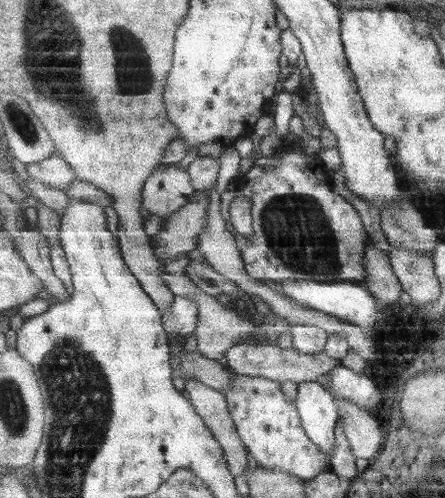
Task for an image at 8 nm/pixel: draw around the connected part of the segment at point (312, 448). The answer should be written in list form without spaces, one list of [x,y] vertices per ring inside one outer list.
[[[238,374],[234,376],[232,389],[223,394],[227,398],[228,408],[234,419],[239,437],[243,440],[253,459],[257,462],[258,467],[287,472],[306,481],[317,478],[323,472],[331,470],[332,458],[328,454],[323,454],[318,445],[311,441],[311,438],[306,434],[296,400],[293,403],[285,398],[285,394],[281,392],[280,382],[275,382],[270,378],[248,377]]]

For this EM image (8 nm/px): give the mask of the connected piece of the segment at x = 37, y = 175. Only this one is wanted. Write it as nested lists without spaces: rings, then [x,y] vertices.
[[[57,153],[43,162],[27,165],[27,173],[40,183],[64,191],[78,178],[67,159]]]

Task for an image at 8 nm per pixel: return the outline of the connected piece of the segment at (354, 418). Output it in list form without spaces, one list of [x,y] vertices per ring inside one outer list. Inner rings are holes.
[[[335,399],[341,424],[357,458],[370,462],[382,450],[385,430],[379,426],[379,420],[371,416],[368,410],[353,403],[353,400]]]

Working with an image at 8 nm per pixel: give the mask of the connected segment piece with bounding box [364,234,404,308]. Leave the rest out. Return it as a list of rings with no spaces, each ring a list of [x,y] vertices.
[[[369,234],[366,246],[366,269],[368,275],[364,283],[365,287],[378,298],[382,307],[399,302],[404,291],[402,283],[394,273],[390,257],[384,250],[374,245]]]

